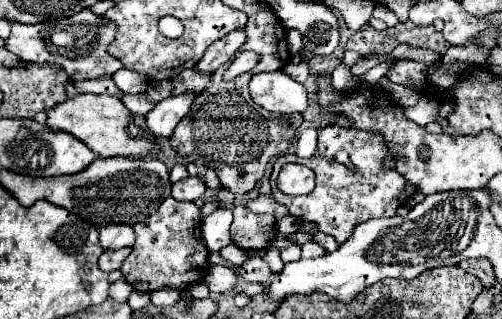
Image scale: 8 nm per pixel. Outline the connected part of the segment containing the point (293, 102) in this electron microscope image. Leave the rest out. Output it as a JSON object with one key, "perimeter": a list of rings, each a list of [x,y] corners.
{"perimeter":[[[283,70],[255,74],[249,82],[249,90],[251,90],[251,98],[265,110],[271,110],[277,114],[307,110],[305,86],[293,80]]]}

